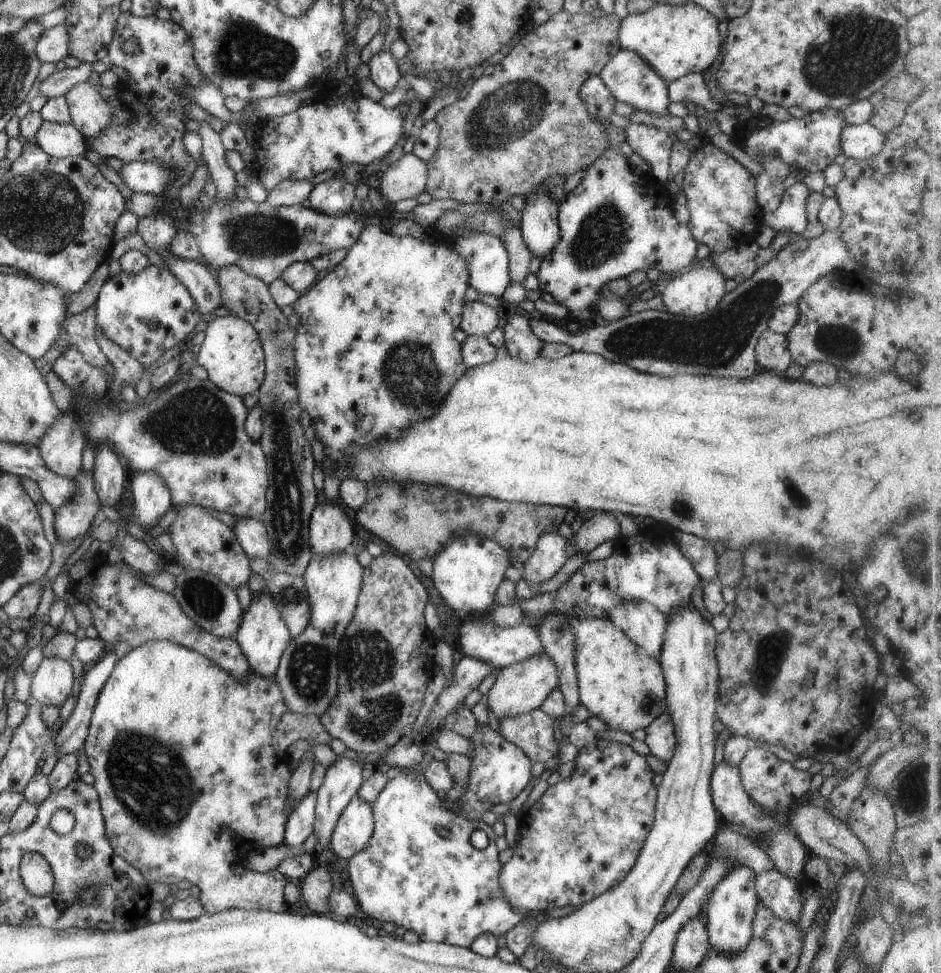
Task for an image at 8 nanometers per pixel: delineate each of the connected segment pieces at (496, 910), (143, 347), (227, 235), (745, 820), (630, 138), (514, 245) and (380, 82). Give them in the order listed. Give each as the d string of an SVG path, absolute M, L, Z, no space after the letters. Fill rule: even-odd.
M404 771L400 776L392 778L388 781L384 790L380 792L380 796L378 796L372 806L374 810L374 832L368 844L366 844L360 852L352 856L352 858L349 858L348 864L350 884L352 884L352 892L354 892L353 896L357 902L357 906L368 914L368 916L376 918L376 920L380 920L380 922L392 922L392 924L397 924L397 926L404 926L404 928L416 932L421 941L444 943L467 949L470 948L472 942L483 932L490 933L492 936L499 938L500 936L505 936L508 931L523 920L526 920L526 918L539 916L538 914L534 914L534 912L521 912L520 910L516 910L516 908L512 908L512 906L506 902L504 892L502 892L502 888L500 888L499 878L502 864L498 857L499 851L496 847L497 836L494 830L492 830L493 826L488 826L488 824L482 820L478 822L466 820L462 818L462 816L458 816L454 811L446 810L446 808L442 806L442 801L438 797L437 791L435 791L425 779L425 774L412 771L407 773ZM438 828L446 828L449 831L449 836L446 838L440 836L440 834L438 834ZM475 830L484 830L489 838L488 846L483 850L474 848L472 842L470 842L470 836L472 836L472 832Z
M153 264L136 274L122 270L107 278L95 308L95 322L100 326L100 332L145 368L153 367L164 352L178 346L204 324L186 286L168 268Z
M134 193L124 203L126 210L139 219L154 214L172 216L178 232L192 232L192 236L200 240L200 254L211 272L236 265L266 284L281 277L290 264L314 260L334 250L352 248L364 230L366 217L366 214L359 216L352 209L342 216L328 216L301 204L274 208L266 201L259 204L249 198L240 200L237 197L232 202L218 202L218 198L213 197L208 210L199 207L186 210L179 197L168 200L162 195L148 193Z
M724 759L715 766L711 776L711 793L715 808L720 811L721 818L733 824L742 825L756 834L755 840L758 846L772 858L774 868L786 878L792 878L794 882L802 883L805 861L810 853L800 838L789 827L779 823L774 816L767 816L759 806L752 804L750 795L744 790L738 766L728 766Z
M632 124L625 128L626 140L632 150L652 166L654 177L670 177L668 159L675 137L648 124Z
M510 226L503 235L503 242L509 254L509 277L511 282L522 283L528 276L528 264L530 251L522 238L522 232L518 226Z
M381 49L367 64L370 67L371 79L380 88L380 92L384 90L384 94L392 94L402 75L398 69L398 61L394 60L390 51Z

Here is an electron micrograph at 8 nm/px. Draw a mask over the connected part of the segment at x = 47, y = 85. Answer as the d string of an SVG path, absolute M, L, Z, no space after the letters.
M81 63L76 68L65 67L63 70L56 70L48 78L40 82L38 87L40 96L44 99L51 99L65 95L76 84L88 81L92 71L91 63Z

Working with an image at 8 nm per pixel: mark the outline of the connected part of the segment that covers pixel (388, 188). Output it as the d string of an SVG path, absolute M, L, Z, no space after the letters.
M413 152L390 163L380 178L380 192L396 204L405 198L416 198L425 191L428 180L427 161Z

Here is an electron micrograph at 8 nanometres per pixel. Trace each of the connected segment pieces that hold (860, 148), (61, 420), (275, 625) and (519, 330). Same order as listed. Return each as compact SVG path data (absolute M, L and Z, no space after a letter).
M868 121L862 124L850 124L842 131L840 144L842 152L847 158L869 159L878 154L886 134L882 134L878 128L874 128Z
M62 412L38 442L42 460L52 472L74 479L82 469L82 451L87 446L83 426Z
M264 589L260 594L253 594L249 606L243 612L240 628L234 638L239 642L242 652L252 671L260 676L275 676L282 653L292 640L292 634L280 614L280 604Z
M517 310L506 319L505 346L512 358L532 362L540 357L545 342L530 328L529 314Z

